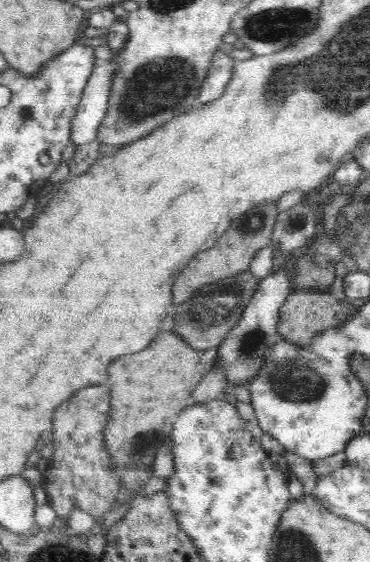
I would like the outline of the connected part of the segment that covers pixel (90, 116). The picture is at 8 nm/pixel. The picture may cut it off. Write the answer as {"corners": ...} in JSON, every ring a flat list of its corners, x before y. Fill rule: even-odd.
{"corners":[[115,60,100,62,94,66,81,103,77,107,77,113,71,121,70,141,75,144,75,147,97,139,97,129,107,113,115,71,117,71]]}

